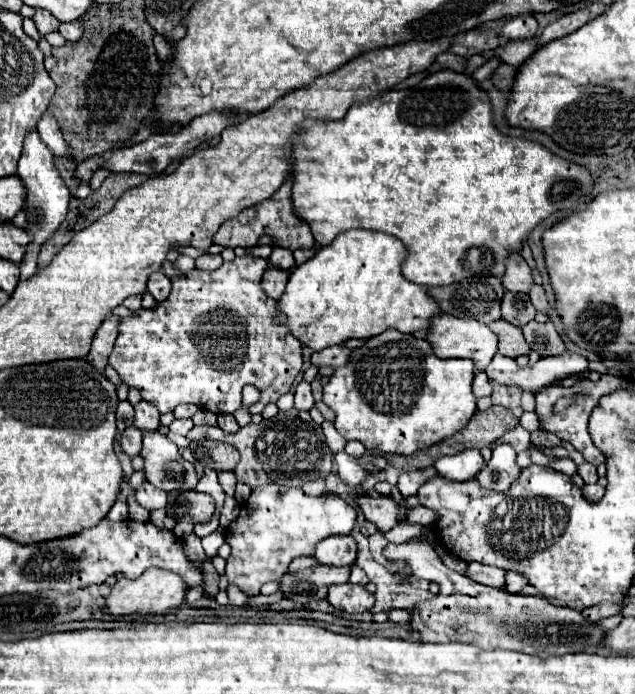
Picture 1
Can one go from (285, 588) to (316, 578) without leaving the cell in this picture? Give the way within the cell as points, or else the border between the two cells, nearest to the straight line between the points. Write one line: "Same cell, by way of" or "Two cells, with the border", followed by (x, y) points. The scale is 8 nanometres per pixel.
Same cell, by way of (296, 580)

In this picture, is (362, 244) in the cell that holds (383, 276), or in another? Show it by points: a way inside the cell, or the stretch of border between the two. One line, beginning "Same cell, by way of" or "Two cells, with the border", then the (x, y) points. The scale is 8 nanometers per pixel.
Same cell, by way of (371, 261)

